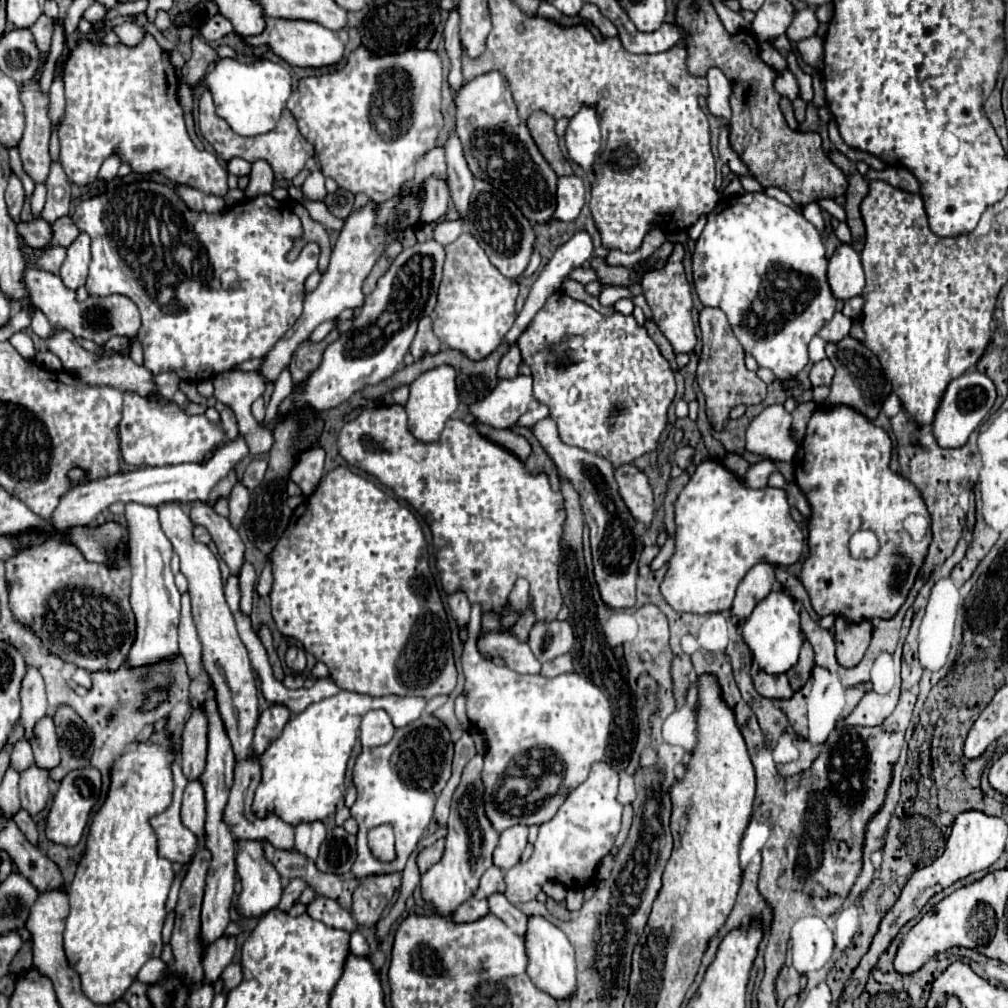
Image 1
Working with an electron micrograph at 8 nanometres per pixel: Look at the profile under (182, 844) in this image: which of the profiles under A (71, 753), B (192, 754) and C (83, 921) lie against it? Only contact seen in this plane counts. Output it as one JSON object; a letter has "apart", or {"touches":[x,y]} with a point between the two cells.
{"A":"apart","B":{"touches":[182,770]},"C":{"touches":[162,812]}}

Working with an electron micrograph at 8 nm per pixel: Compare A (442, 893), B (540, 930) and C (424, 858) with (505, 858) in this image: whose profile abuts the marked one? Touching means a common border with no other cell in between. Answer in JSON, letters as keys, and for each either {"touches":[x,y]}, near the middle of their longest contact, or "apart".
{"A":{"touches":[494,848]},"B":"apart","C":"apart"}

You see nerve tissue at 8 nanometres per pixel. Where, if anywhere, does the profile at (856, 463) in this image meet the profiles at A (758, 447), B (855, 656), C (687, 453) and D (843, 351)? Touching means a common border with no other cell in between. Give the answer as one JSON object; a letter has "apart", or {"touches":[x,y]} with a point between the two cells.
{"A":{"touches":[796,453]},"B":{"touches":[853,622]},"C":"apart","D":{"touches":[853,410]}}

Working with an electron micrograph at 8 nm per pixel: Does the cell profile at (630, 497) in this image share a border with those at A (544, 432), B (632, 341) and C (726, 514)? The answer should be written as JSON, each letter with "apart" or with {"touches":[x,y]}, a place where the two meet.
{"A":{"touches":[624,502]},"B":{"touches":[623,464]},"C":"apart"}

